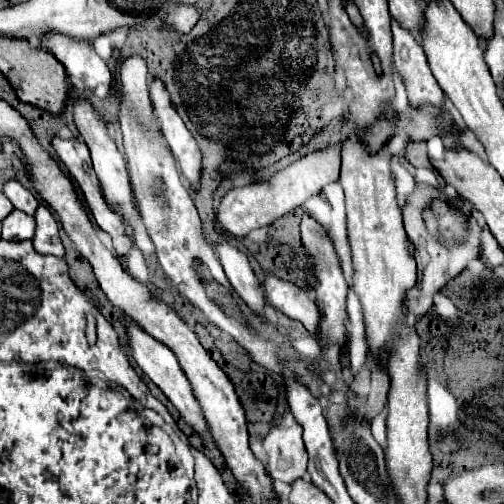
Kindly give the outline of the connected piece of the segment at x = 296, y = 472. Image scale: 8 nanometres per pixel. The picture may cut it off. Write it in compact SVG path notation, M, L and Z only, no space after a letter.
M273 423L267 437L263 439L269 475L275 481L291 483L303 477L307 471L307 451L301 435L303 427L299 423L293 423L291 427Z

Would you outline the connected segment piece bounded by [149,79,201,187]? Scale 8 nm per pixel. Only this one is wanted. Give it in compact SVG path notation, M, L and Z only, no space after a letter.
M155 79L149 85L149 93L151 93L151 101L153 101L153 109L157 113L157 119L161 121L161 131L179 163L183 177L193 187L197 187L199 169L201 169L201 151L199 151L193 135L189 133L189 129L185 127L185 123L173 109L173 105L169 101L169 93L163 89L163 83L159 79Z

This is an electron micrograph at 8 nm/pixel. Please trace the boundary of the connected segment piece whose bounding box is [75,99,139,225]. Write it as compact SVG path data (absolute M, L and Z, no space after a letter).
M77 99L75 101L75 125L79 129L79 135L85 139L89 151L91 151L91 159L93 159L93 167L95 167L95 173L101 181L101 189L103 189L103 195L107 197L107 205L117 213L121 215L129 225L133 225L137 219L139 219L139 209L135 207L135 197L133 197L133 187L131 187L131 181L129 181L129 173L127 173L127 165L125 165L125 159L123 159L123 153L119 151L117 143L113 141L113 137L109 135L109 129L105 125L105 119L99 117L91 103L87 99Z

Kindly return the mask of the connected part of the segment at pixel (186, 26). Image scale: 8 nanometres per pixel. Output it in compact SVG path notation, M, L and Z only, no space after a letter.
M177 5L165 19L163 25L169 25L171 29L179 31L179 33L189 33L191 27L197 23L199 13L195 7L191 5Z

